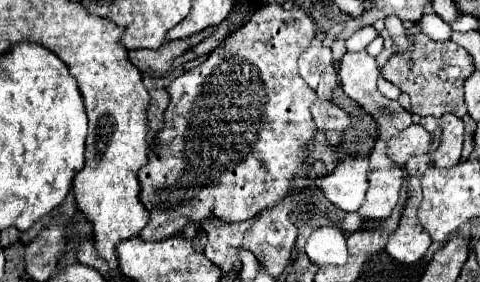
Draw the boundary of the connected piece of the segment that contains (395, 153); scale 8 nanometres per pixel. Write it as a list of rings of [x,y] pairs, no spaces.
[[[412,124],[404,132],[400,132],[394,140],[390,140],[388,156],[394,162],[404,166],[412,156],[434,152],[434,144],[438,148],[438,144],[440,144],[440,128],[434,134],[430,134],[420,124]]]

